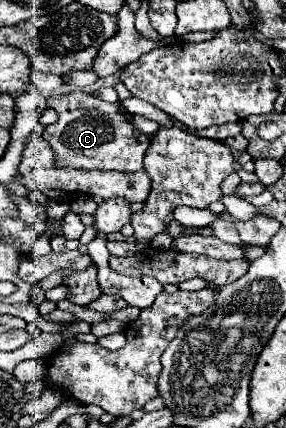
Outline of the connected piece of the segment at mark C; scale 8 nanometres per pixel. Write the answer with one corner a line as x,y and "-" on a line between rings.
74,89
64,95
50,95
48,107
58,113
58,121
44,127
44,139
58,157
58,165
100,169
100,171
140,171
150,137
134,129
128,111
116,103
104,103
94,95

